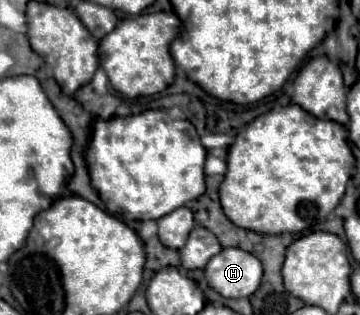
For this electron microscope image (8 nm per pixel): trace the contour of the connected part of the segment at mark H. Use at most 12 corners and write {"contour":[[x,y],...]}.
{"contour":[[223,249],[205,279],[223,297],[249,297],[261,283],[261,261]]}

